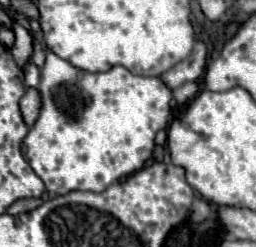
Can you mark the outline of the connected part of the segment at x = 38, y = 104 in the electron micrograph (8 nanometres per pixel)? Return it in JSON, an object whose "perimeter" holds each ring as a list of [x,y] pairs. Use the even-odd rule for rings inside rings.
{"perimeter":[[[28,88],[26,94],[20,100],[20,112],[22,112],[22,118],[24,118],[26,126],[32,126],[36,122],[38,114],[40,114],[40,108],[42,108],[42,100],[38,96],[38,90]]]}

